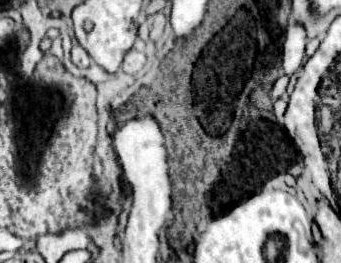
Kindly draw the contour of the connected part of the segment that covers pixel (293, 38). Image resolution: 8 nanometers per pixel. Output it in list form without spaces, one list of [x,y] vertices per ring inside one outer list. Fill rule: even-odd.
[[[289,25],[285,43],[283,43],[283,75],[291,77],[297,73],[297,69],[303,65],[305,57],[305,29],[301,25]]]

